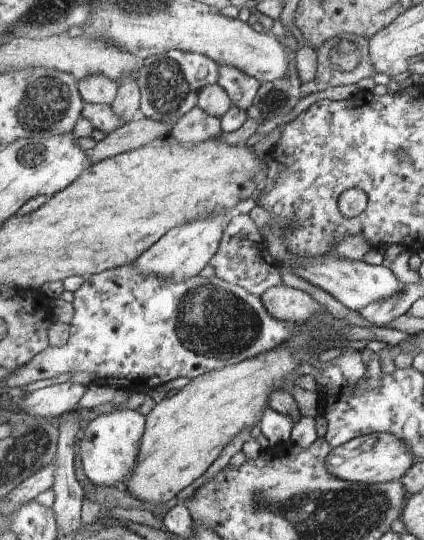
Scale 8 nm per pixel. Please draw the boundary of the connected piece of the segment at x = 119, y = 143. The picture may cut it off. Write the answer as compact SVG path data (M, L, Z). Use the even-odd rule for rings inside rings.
M140 115L135 121L126 123L114 133L106 134L105 138L88 152L92 164L100 163L105 159L154 143L162 137L166 139L170 134L170 128L165 123Z

